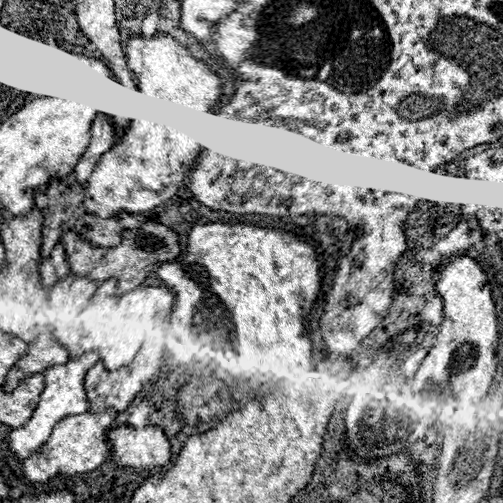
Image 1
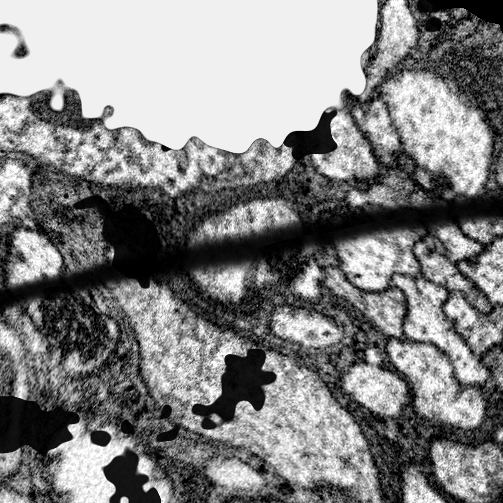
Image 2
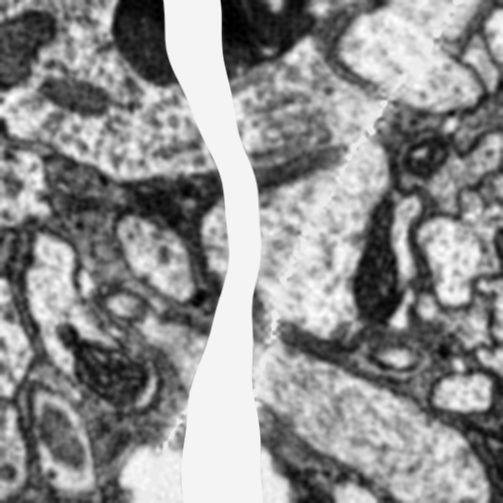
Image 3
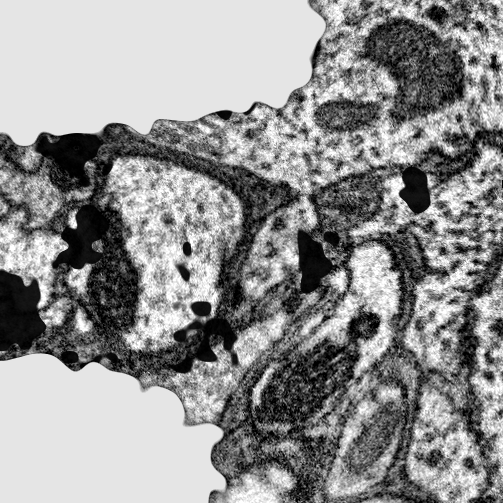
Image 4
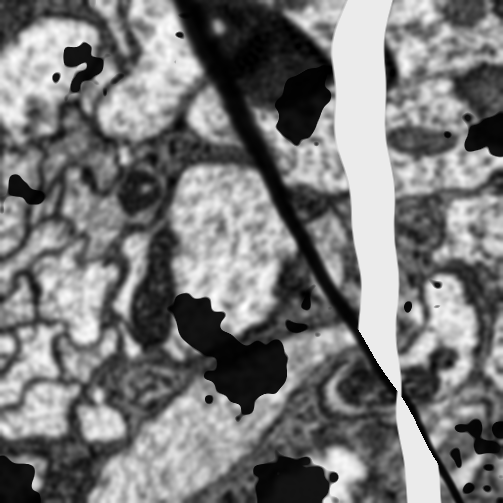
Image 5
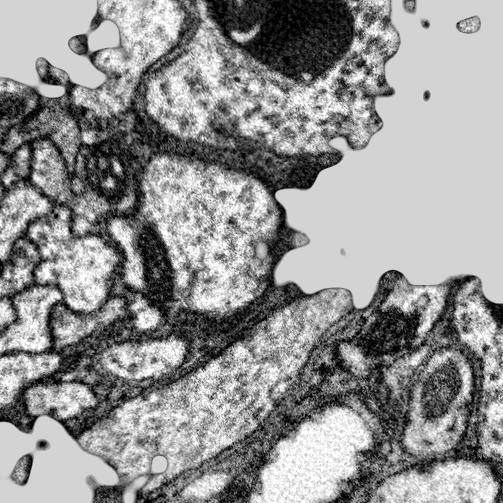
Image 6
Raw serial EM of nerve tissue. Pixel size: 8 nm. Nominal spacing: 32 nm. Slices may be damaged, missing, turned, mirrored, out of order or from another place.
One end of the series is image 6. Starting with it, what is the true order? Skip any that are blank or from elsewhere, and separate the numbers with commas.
6, 2, 3, 5, 4, 1

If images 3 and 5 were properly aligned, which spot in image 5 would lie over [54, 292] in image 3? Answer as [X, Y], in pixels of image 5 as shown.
[452, 322]

